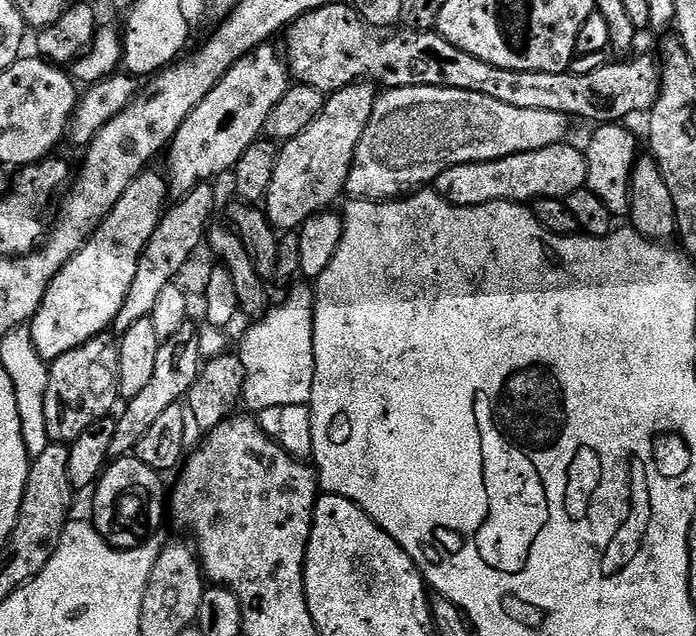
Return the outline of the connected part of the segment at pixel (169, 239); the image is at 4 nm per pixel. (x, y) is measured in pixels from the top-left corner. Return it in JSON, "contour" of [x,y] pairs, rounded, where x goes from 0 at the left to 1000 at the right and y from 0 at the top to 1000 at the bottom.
{"contour":[[[303,288],[286,289],[273,305],[257,310],[231,340],[218,373],[213,376],[210,393],[198,415],[198,431],[193,431],[193,445],[187,450],[187,462],[181,462],[181,475],[175,475],[175,487],[170,487],[164,516],[177,525],[193,513],[193,506],[214,502],[231,458],[254,439],[251,436],[270,415],[270,407],[280,399],[296,377],[296,366],[306,351],[305,332],[310,327],[310,302]]]}

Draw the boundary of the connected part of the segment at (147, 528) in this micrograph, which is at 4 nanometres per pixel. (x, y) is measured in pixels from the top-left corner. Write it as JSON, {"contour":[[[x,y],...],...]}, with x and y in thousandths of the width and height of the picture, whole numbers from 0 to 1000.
{"contour":[[[193,714],[162,722],[151,734],[131,775],[131,778],[134,777],[131,822],[136,824],[139,833],[168,862],[195,862],[198,857],[217,849],[231,835],[230,822],[239,818],[239,761],[236,767],[236,761],[230,755],[234,755],[231,744],[210,733],[210,726],[204,726]]]}

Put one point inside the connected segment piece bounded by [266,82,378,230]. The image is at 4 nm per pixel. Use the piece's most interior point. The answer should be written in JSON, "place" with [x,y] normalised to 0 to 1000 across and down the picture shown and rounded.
{"place":[450,263]}

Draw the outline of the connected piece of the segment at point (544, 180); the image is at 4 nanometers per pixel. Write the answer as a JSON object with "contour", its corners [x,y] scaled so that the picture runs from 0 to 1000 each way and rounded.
{"contour":[[[822,223],[784,230],[779,236],[761,236],[750,242],[733,242],[727,248],[647,261],[629,274],[624,299],[641,318],[672,327],[678,321],[707,321],[713,314],[769,318],[779,311],[810,314],[825,299],[845,288],[845,247],[822,228]]]}

